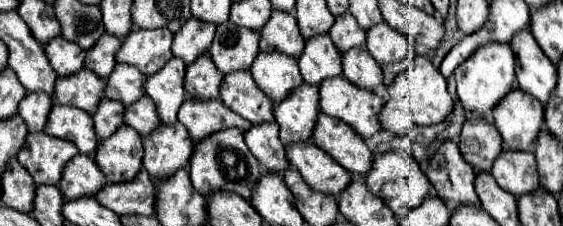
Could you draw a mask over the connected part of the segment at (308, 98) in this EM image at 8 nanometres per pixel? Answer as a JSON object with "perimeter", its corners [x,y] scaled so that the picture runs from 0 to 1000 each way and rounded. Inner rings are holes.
{"perimeter":[[[542,367],[488,473],[488,535],[499,562],[499,633],[552,633],[563,509],[567,385],[552,385]]]}

